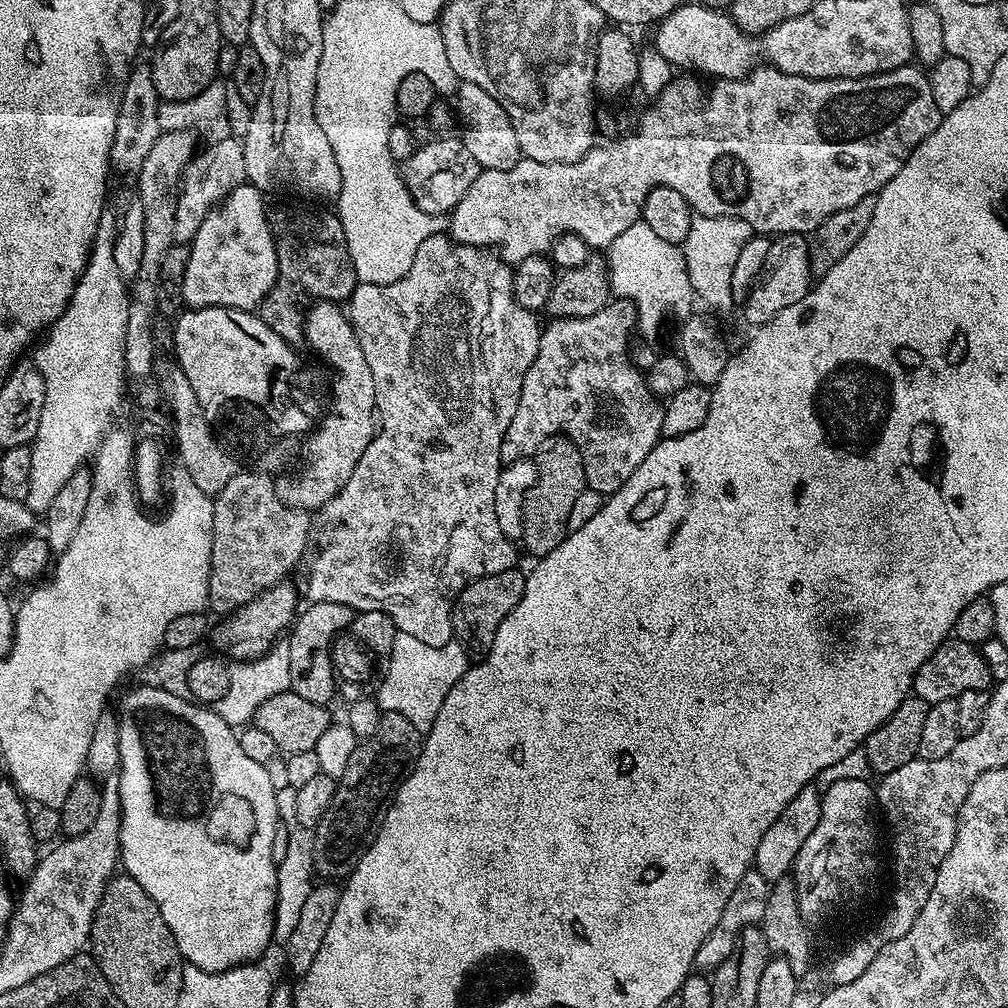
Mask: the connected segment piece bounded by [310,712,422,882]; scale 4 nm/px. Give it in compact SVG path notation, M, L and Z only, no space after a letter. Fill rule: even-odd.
M384 712L373 736L357 743L349 765L338 777L334 802L330 802L322 822L314 830L316 841L310 844L315 871L319 875L321 872L325 881L347 881L358 862L362 862L374 838L378 838L378 830L402 782L415 770L421 747L422 733L409 718L394 712Z

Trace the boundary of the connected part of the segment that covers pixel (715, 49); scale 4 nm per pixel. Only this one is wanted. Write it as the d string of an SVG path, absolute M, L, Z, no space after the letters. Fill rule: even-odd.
M681 3L679 8L659 21L655 29L655 50L676 70L693 68L721 80L738 80L747 76L757 67L762 56L757 37L744 33L727 11L700 4Z

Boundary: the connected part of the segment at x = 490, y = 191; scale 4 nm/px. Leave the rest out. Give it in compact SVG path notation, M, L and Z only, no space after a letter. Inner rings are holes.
M514 166L506 170L485 168L474 178L474 186L456 203L450 213L452 232L450 236L457 244L468 244L471 248L495 250L500 259L509 266L515 266L531 255L543 256L551 249L557 238L546 236L546 220L530 220L530 208L514 208Z

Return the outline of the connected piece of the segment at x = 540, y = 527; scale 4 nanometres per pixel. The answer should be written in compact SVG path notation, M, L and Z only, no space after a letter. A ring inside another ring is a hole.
M553 438L549 440L543 445L542 450L536 453L534 460L535 463L537 462L536 481L534 481L532 485L529 483L524 493L524 535L522 537L522 544L525 544L525 546L533 552L533 557L539 558L547 554L550 550L554 550L559 544L562 543L562 541L564 541L565 536L568 535L570 531L570 523L568 524L568 519L572 516L572 507L575 506L576 499L578 499L583 492L586 492L586 479L584 474L584 459L580 453L579 446L576 445L573 440L567 438Z

